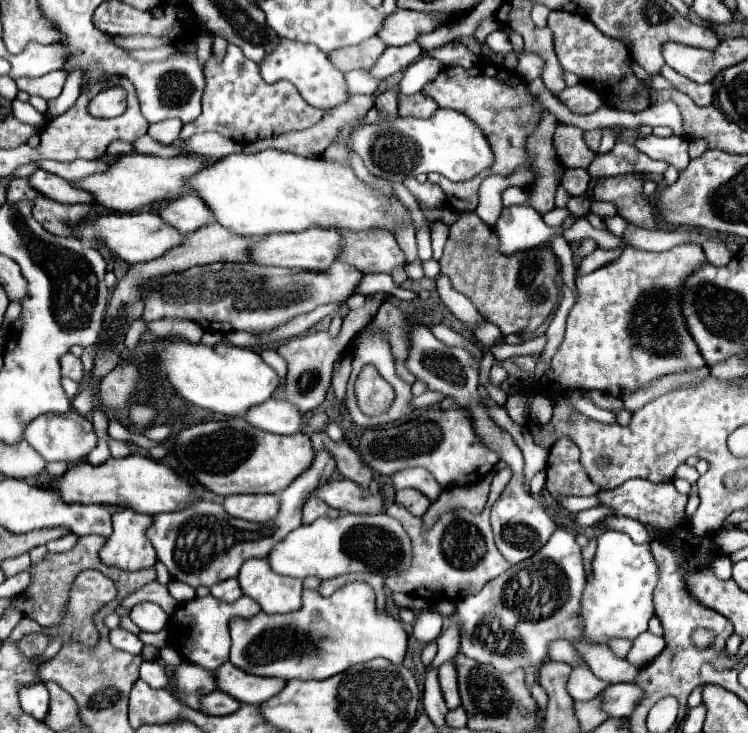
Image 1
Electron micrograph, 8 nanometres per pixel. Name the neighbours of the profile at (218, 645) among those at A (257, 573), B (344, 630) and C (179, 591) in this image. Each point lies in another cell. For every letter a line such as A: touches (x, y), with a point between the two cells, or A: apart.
A: touches (254, 599)
B: touches (229, 629)
C: touches (186, 601)

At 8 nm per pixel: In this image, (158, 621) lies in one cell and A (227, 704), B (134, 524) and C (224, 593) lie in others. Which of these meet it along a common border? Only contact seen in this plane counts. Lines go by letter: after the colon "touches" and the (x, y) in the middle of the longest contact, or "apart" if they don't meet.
A: apart
B: apart
C: apart

